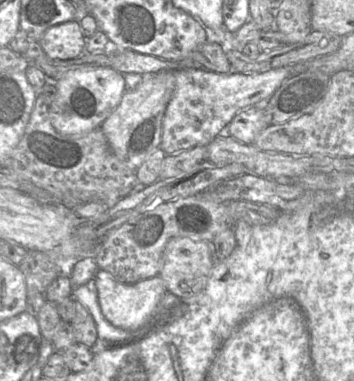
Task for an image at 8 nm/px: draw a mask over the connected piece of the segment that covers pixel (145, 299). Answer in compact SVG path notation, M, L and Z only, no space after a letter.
M99 269L94 277L97 296L103 316L115 327L135 331L143 327L155 312L167 288L160 276L135 284L124 284L115 280L108 272Z

